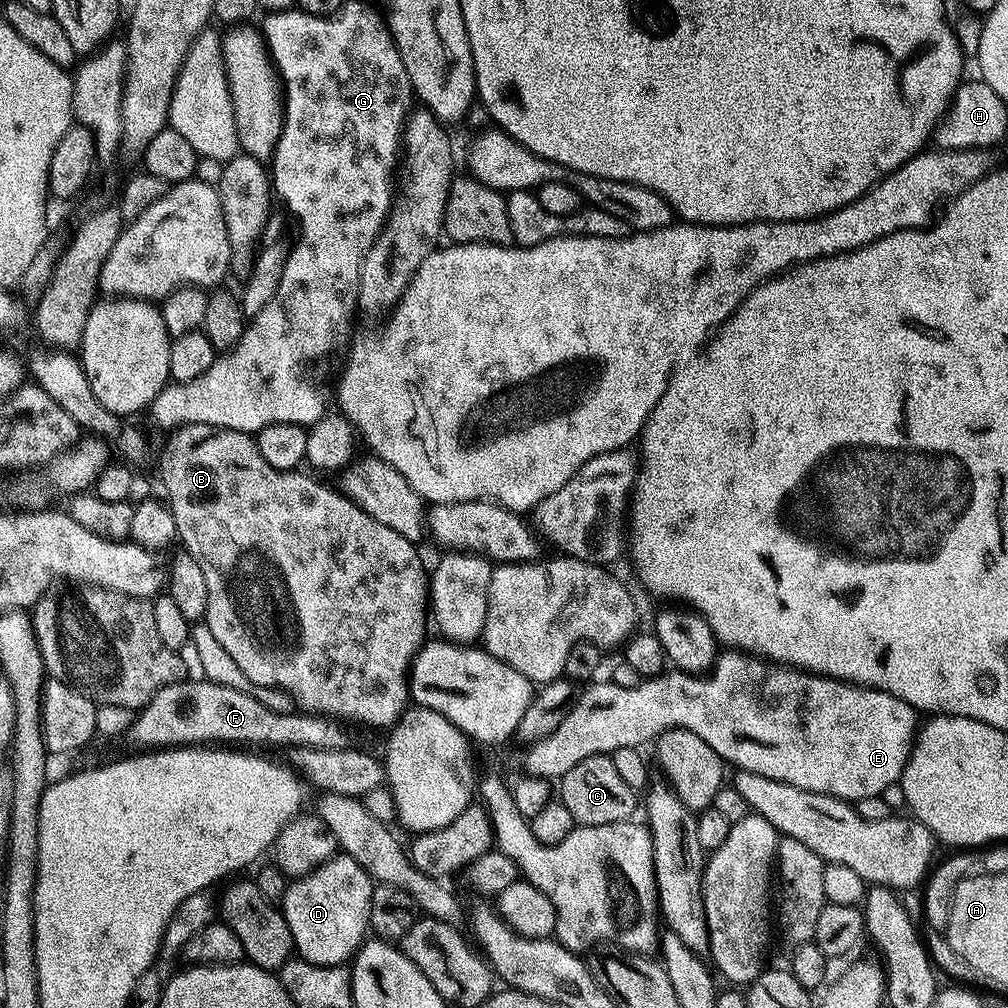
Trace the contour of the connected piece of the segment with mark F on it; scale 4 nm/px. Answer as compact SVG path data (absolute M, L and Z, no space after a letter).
M185 678L175 684L167 684L162 686L162 690L158 690L154 694L154 698L150 698L150 702L144 705L135 713L132 721L132 727L128 729L126 736L127 739L132 739L136 744L144 744L143 747L153 748L156 750L163 750L173 746L260 746L256 744L282 744L285 749L300 748L302 745L310 746L311 748L351 748L353 747L354 740L352 740L353 729L349 727L345 721L333 720L330 716L314 716L310 712L301 712L299 710L291 710L292 712L279 712L276 708L271 708L268 704L263 704L258 697L252 696L251 691L243 692L238 690L234 686L226 686L225 684L215 684L213 680L206 680L203 678L197 678L197 680L191 680L191 678Z

